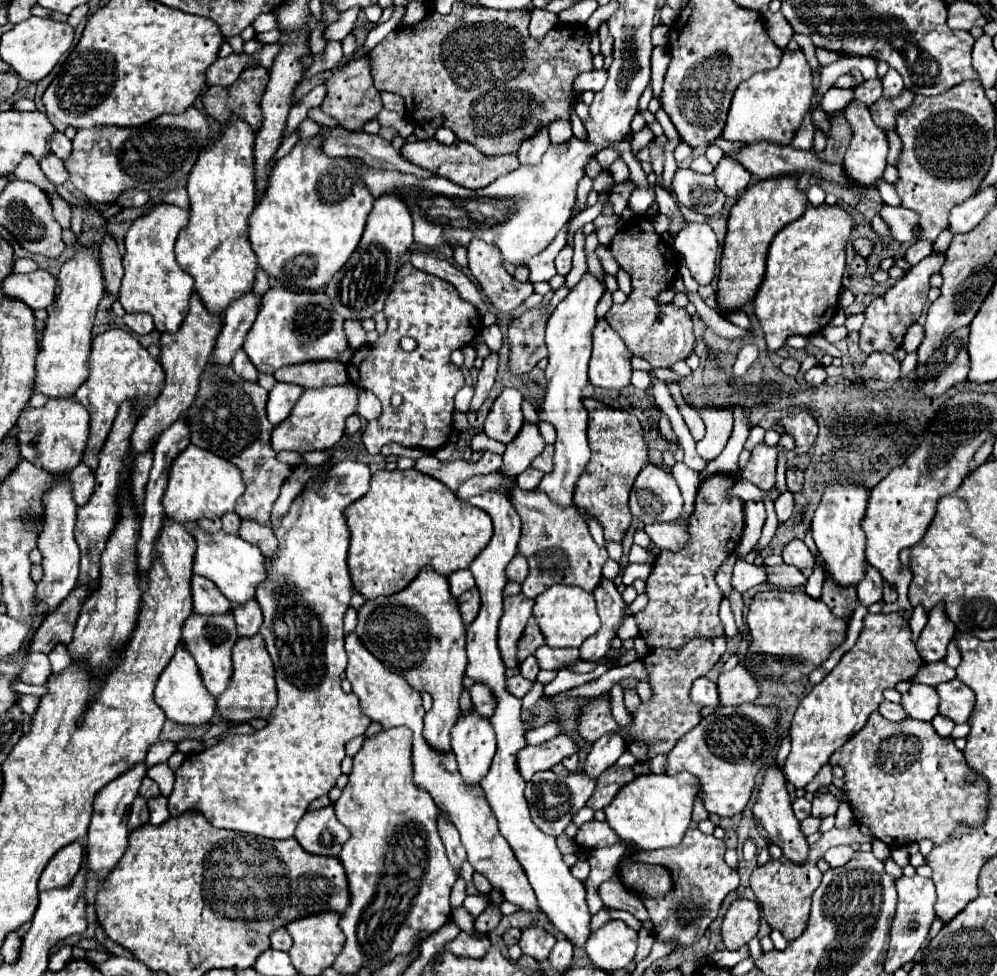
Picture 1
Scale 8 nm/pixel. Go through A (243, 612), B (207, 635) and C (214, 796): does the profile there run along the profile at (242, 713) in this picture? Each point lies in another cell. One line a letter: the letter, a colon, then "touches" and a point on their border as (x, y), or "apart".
A: touches (248, 636)
B: touches (232, 668)
C: touches (274, 672)

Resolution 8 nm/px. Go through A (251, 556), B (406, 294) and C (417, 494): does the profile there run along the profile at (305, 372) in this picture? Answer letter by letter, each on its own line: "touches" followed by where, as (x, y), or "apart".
A: apart
B: touches (347, 373)
C: apart

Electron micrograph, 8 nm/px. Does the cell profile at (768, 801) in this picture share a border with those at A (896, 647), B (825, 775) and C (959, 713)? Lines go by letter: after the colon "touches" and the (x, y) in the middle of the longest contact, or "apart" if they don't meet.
A: touches (783, 775)
B: apart
C: apart

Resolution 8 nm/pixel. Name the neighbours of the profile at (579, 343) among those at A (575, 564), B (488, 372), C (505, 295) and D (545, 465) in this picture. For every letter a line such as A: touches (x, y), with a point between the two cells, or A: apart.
A: touches (553, 500)
B: apart
C: apart
D: touches (552, 461)

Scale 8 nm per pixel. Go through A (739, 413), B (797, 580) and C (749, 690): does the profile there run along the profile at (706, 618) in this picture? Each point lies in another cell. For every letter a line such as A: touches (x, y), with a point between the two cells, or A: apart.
A: touches (715, 473)
B: apart
C: apart

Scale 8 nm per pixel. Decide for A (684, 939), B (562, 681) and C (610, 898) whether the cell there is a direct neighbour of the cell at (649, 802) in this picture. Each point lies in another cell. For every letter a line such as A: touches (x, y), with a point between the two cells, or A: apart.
A: touches (663, 847)
B: apart
C: touches (598, 892)

